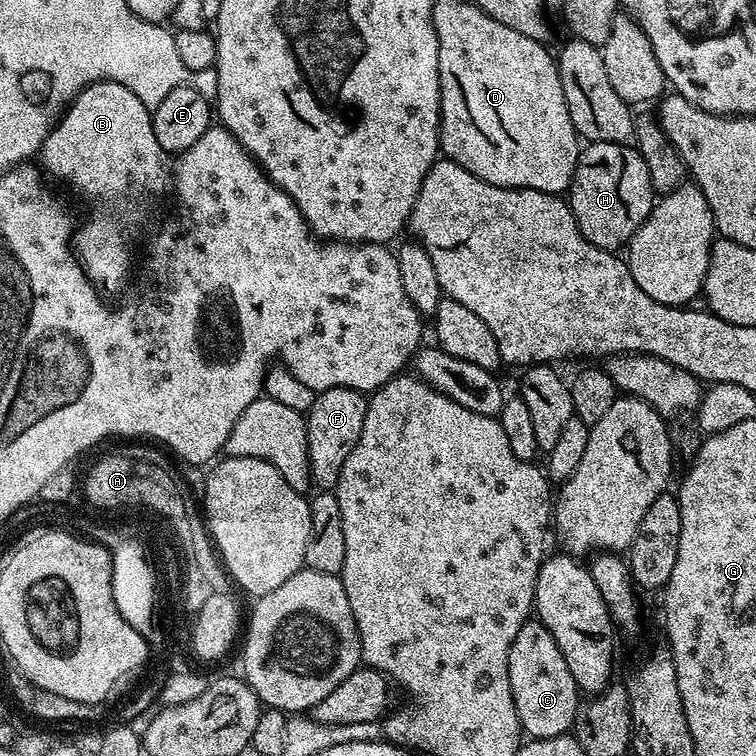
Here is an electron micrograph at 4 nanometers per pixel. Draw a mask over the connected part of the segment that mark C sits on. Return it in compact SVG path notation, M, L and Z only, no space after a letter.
M529 618L522 630L518 630L510 646L508 673L514 706L525 737L541 740L573 731L582 693L574 682L574 674L570 674L570 666L566 666L566 658L562 658L562 650L558 650L558 642L554 642L554 634L550 634L539 619Z

